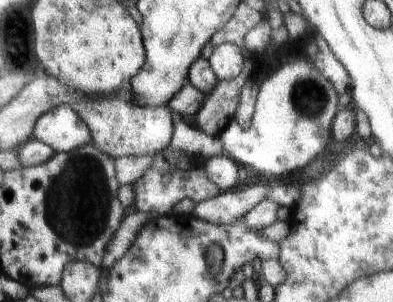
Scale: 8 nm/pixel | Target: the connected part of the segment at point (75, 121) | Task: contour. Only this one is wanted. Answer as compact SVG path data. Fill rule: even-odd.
M62 104L39 119L34 137L62 153L93 142L94 134L78 111L72 106Z

